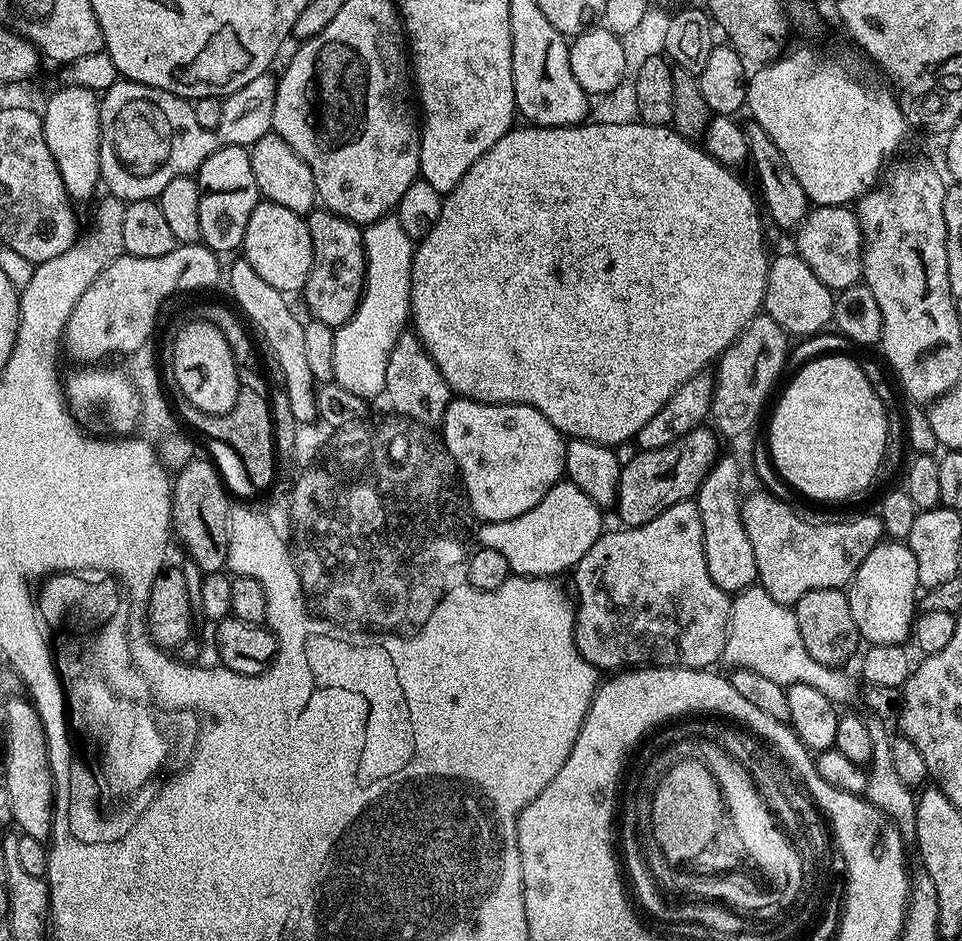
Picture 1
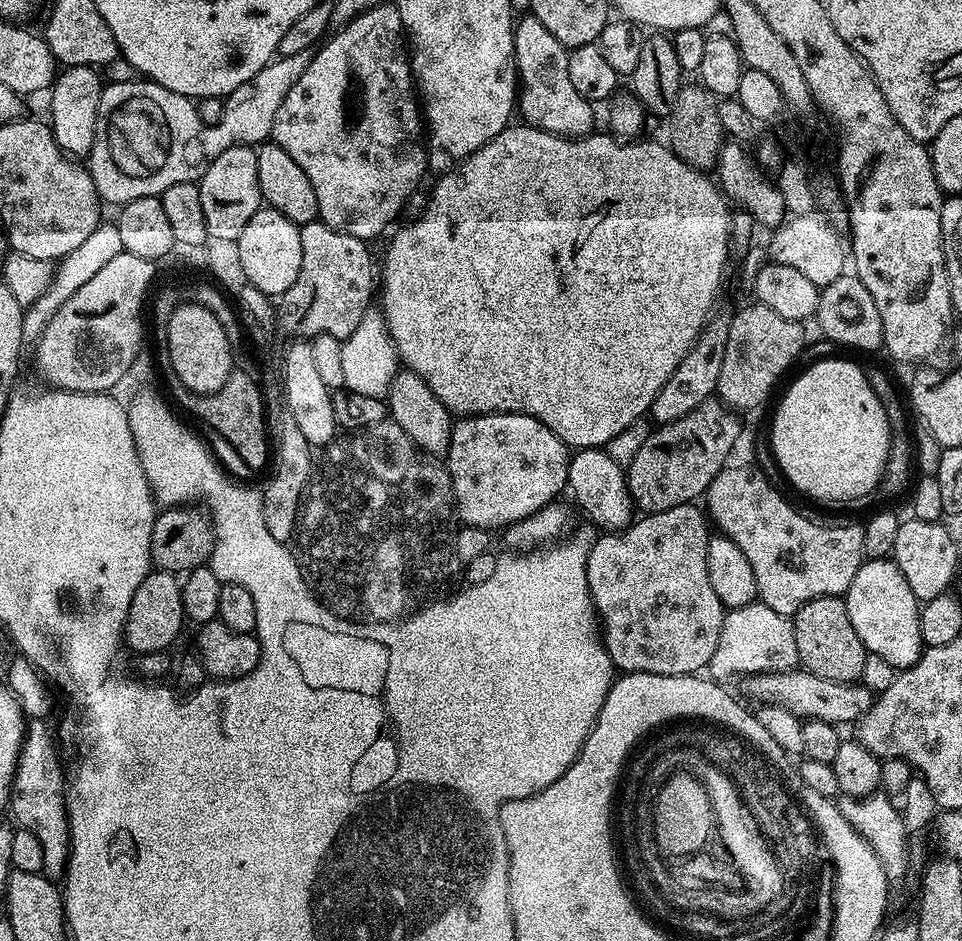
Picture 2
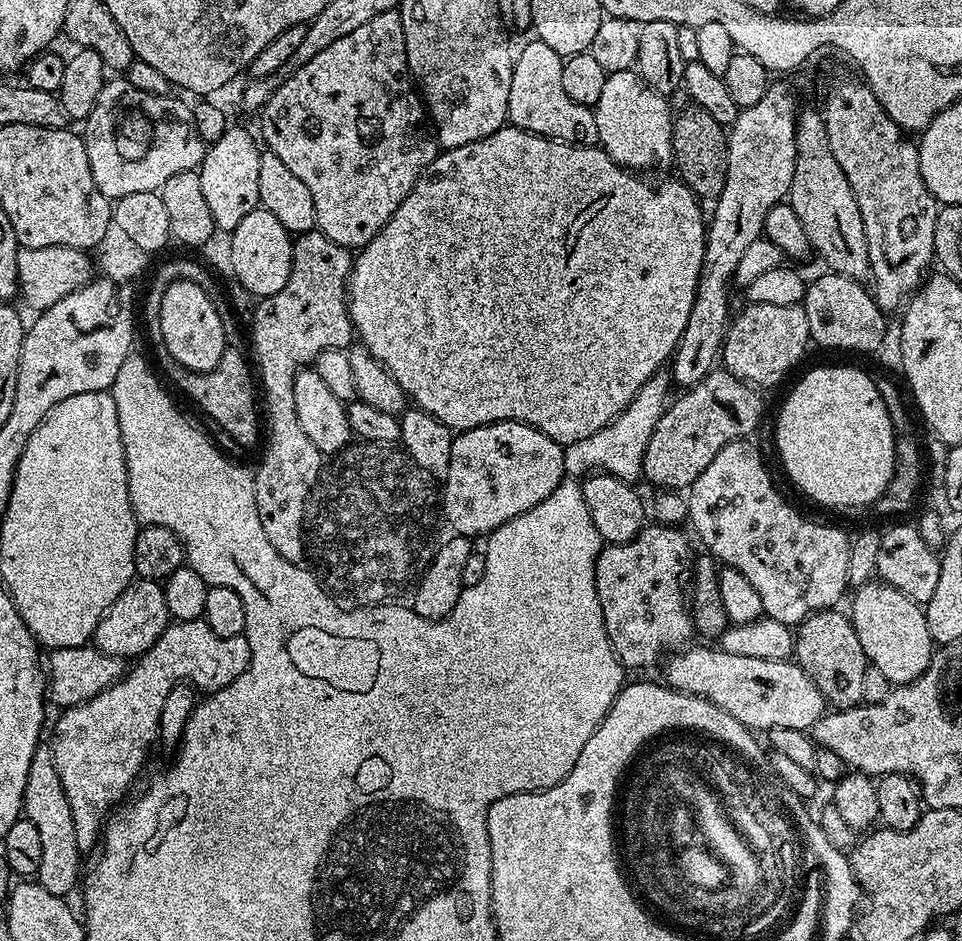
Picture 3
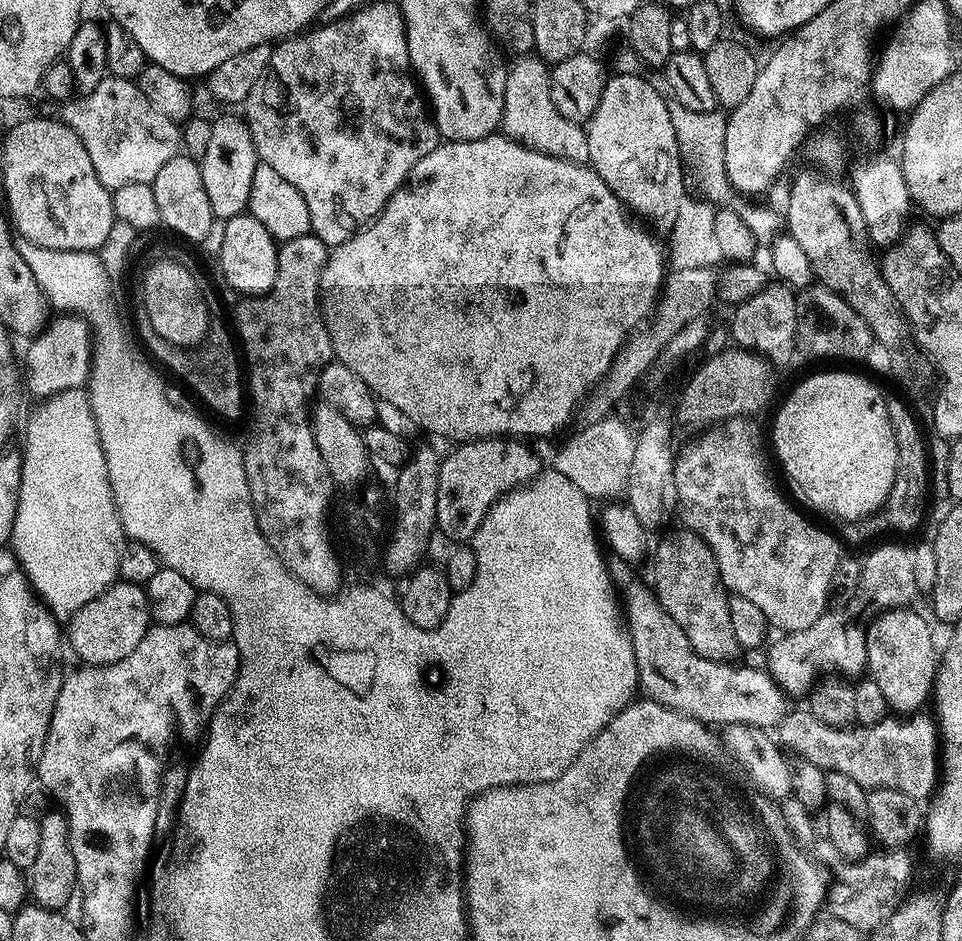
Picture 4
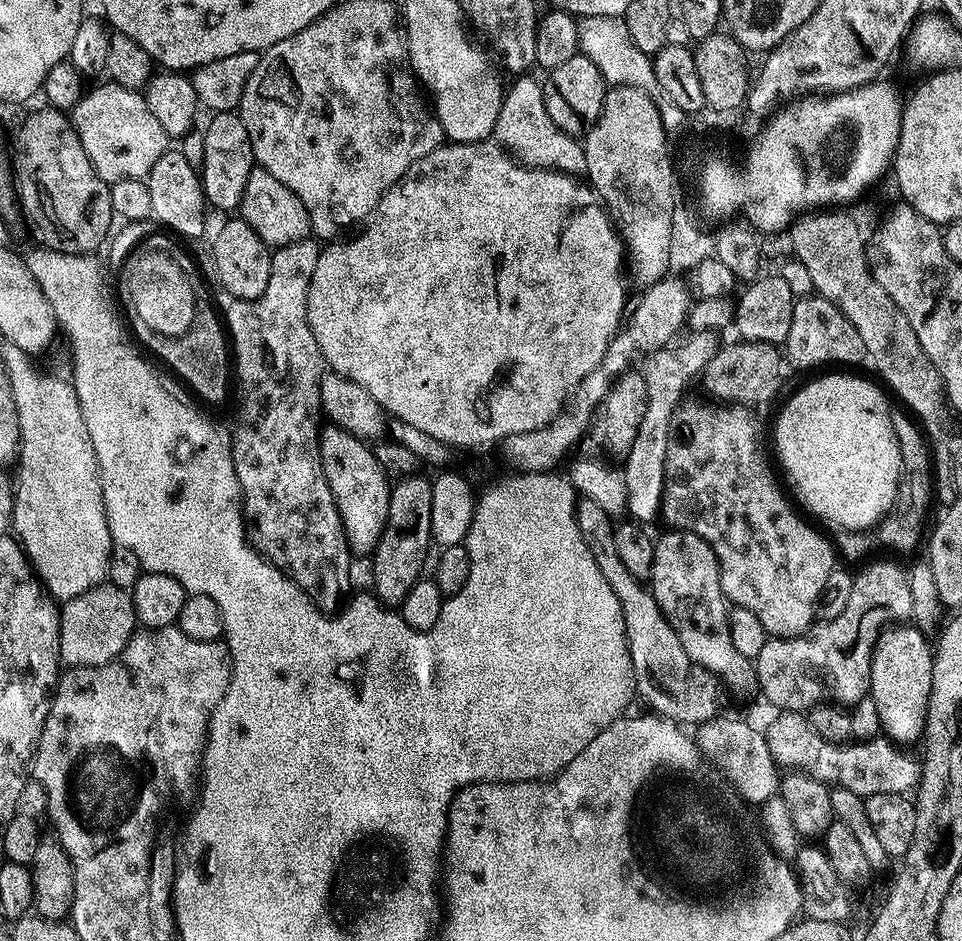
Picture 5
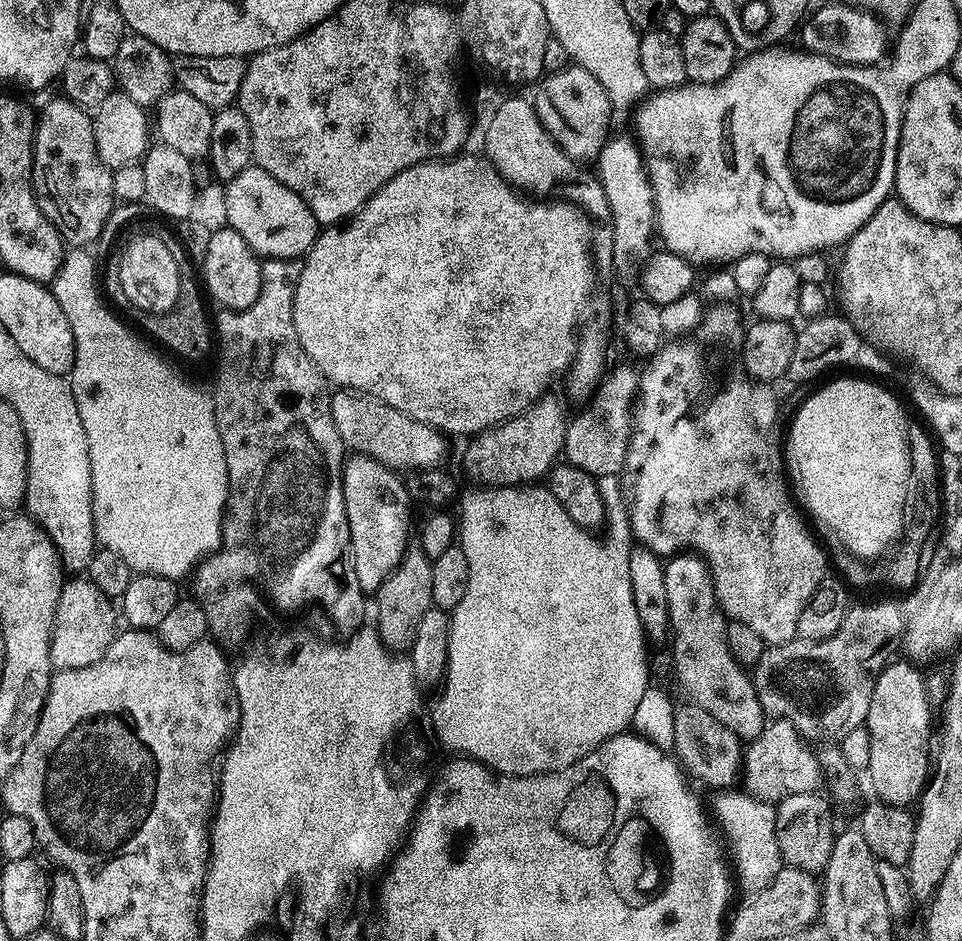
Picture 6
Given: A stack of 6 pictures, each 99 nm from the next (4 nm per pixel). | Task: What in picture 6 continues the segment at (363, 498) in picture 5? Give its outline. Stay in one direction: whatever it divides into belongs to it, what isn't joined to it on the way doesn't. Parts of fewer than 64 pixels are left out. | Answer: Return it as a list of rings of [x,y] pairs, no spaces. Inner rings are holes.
[[[352,454],[343,462],[341,490],[349,524],[349,549],[364,594],[375,594],[405,551],[410,497],[403,479],[393,469],[368,456]]]

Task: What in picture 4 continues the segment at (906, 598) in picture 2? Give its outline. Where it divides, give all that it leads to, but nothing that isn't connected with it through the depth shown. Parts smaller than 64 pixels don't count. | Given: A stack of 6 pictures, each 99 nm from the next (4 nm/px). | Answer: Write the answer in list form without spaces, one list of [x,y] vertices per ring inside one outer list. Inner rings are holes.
[[[905,606],[902,608],[889,608],[887,610],[881,611],[876,614],[876,617],[872,620],[872,625],[869,623],[866,628],[866,658],[868,663],[866,665],[867,675],[874,681],[878,682],[879,688],[882,690],[882,694],[886,694],[886,702],[888,703],[889,709],[896,710],[898,708],[899,713],[910,714],[915,710],[920,710],[925,707],[924,703],[929,703],[930,697],[934,692],[934,685],[936,682],[936,674],[938,671],[938,648],[936,652],[936,644],[932,641],[932,628],[919,616],[916,612],[911,612],[913,609],[911,607]]]

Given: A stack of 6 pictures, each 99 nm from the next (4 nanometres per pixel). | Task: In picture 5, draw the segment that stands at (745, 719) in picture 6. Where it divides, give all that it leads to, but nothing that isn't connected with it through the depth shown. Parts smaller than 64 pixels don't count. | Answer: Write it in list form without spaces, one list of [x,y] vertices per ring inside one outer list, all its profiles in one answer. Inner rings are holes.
[[[668,530],[661,540],[655,541],[654,566],[650,577],[650,591],[657,600],[662,614],[668,619],[670,626],[677,634],[683,650],[692,660],[693,664],[709,675],[716,678],[721,685],[724,684],[732,692],[740,696],[748,696],[757,691],[756,665],[747,660],[734,646],[730,639],[730,622],[728,621],[729,601],[724,595],[720,585],[720,563],[714,550],[704,539],[693,532],[683,530]]]

